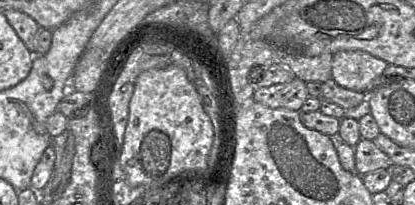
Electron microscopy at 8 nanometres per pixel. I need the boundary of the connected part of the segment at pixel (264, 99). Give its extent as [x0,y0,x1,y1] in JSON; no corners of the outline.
[254,77,309,111]

